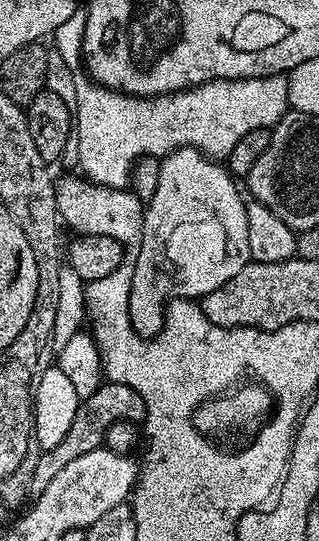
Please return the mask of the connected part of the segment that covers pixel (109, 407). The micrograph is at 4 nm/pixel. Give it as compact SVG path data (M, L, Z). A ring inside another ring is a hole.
M101 382L100 387L94 389L94 393L90 393L90 397L80 401L78 413L74 413L74 421L71 423L66 437L62 437L62 441L58 441L58 445L54 445L54 449L40 451L37 454L32 474L31 494L33 496L42 494L46 485L50 485L50 481L54 481L54 477L58 477L58 473L62 473L62 469L66 469L66 465L70 465L70 461L75 461L77 457L98 449L104 442L106 429L110 429L110 425L114 425L114 421L125 419L140 425L143 424L145 417L146 401L142 401L142 397L138 397L138 393L134 389L130 389L130 385Z

